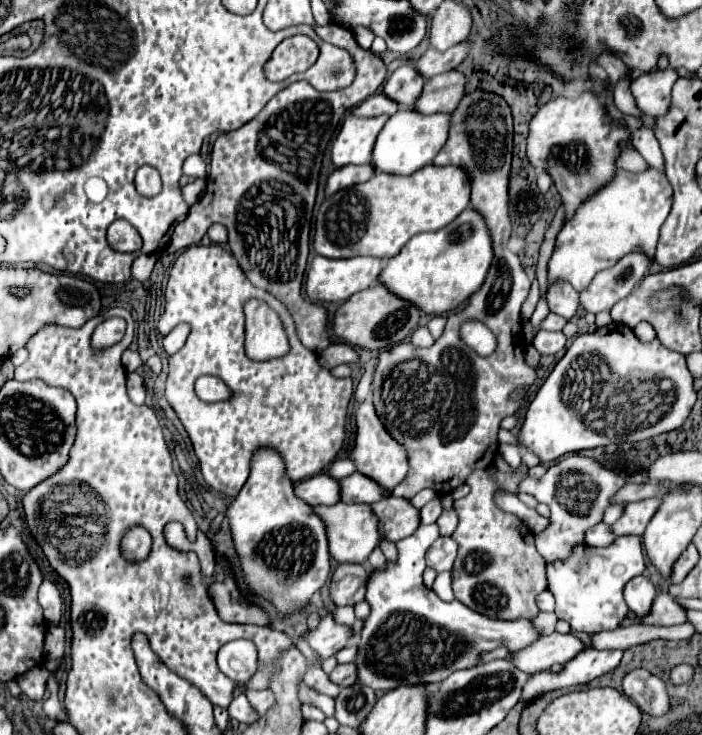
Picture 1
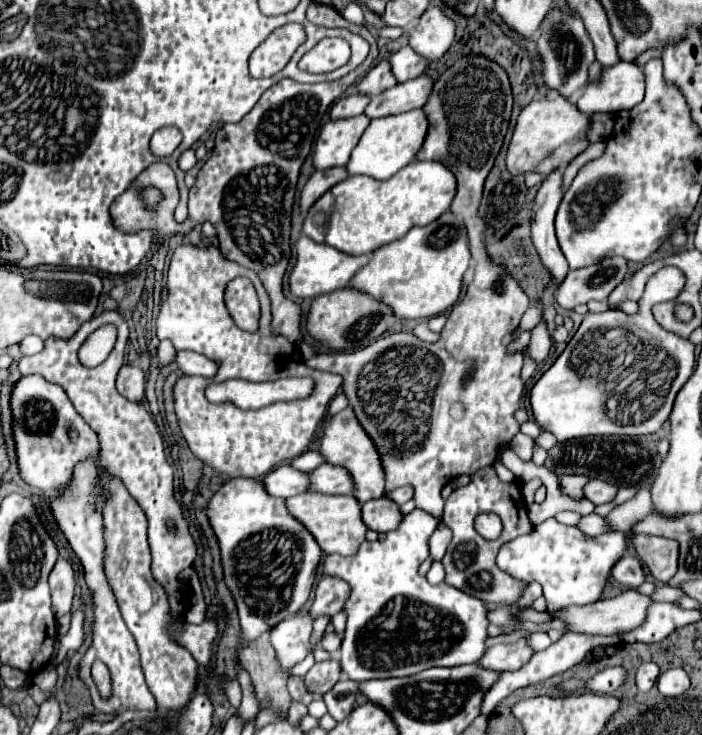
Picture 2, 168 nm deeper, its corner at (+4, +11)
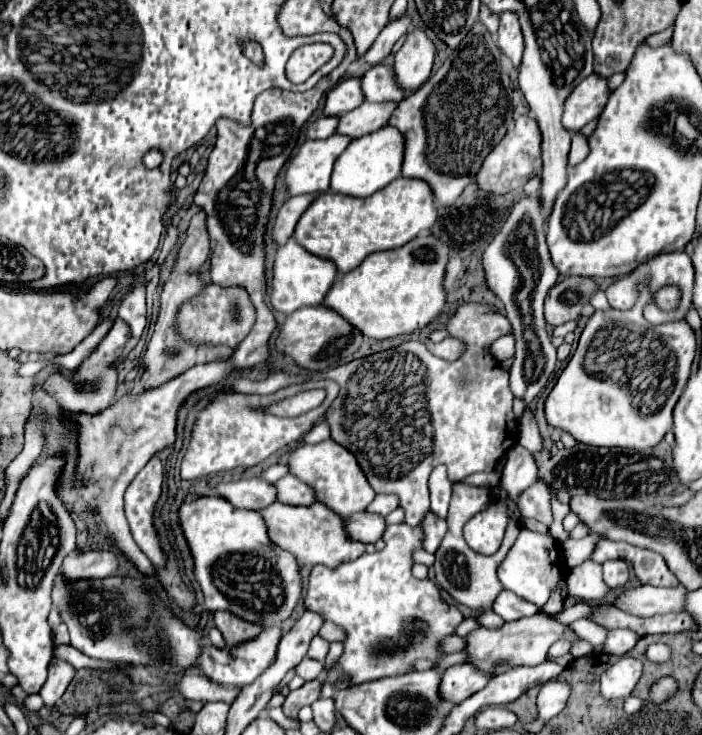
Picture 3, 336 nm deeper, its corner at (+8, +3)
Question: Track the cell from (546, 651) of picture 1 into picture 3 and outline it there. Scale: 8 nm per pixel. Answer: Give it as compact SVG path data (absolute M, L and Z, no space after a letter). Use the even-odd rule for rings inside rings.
M454 664L442 676L440 698L450 704L460 704L464 698L482 690L488 680L490 676L478 672L472 664Z

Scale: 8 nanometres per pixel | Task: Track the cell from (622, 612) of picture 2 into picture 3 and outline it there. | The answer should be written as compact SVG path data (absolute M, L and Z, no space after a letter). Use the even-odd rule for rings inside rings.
M534 614L530 618L522 618L516 622L504 622L500 628L476 628L466 636L466 654L468 654L468 662L472 662L478 670L490 674L490 676L498 676L502 672L506 672L508 668L514 666L536 666L542 664L546 660L548 648L560 640L574 640L574 632L564 626L558 624L550 614Z

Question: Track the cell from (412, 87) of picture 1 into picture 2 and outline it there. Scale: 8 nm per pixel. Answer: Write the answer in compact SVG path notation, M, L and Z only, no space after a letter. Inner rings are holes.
M382 60L358 82L358 92L376 96L378 92L394 88L396 84L398 84L398 80L394 80L394 74L390 72L390 62Z

